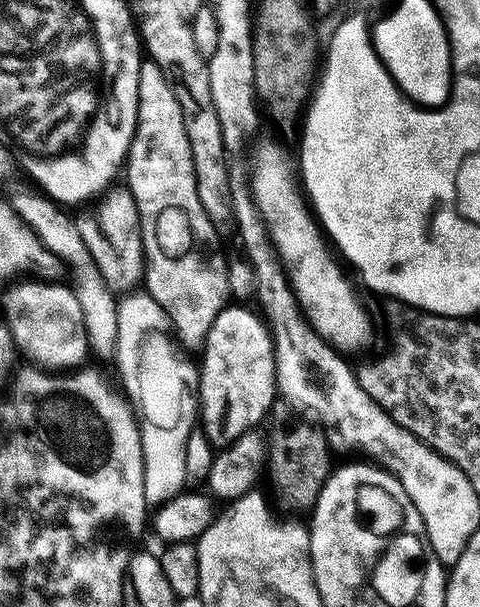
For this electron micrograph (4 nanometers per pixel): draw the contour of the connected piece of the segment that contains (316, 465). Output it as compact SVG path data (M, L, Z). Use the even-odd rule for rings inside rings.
M276 401L272 404L270 412L270 423L272 419L271 433L266 439L266 475L272 478L272 487L280 494L280 499L292 511L304 511L316 506L316 498L322 493L324 482L327 481L330 472L333 470L332 463L333 452L330 450L330 444L321 428L315 422L303 419L305 416L292 415L293 408L285 405L283 402Z

